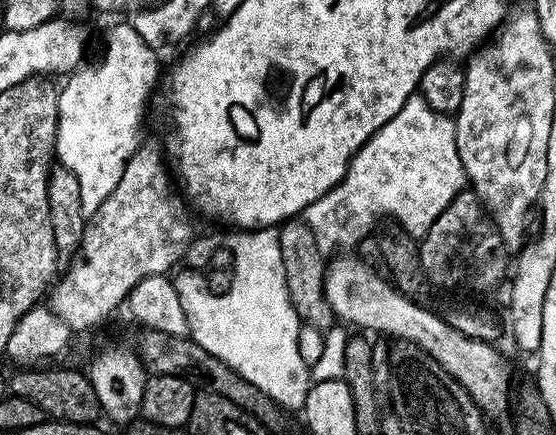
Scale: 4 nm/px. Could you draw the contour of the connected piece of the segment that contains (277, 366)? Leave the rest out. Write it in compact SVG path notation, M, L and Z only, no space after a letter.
M272 233L260 235L234 243L236 261L230 293L215 295L208 288L207 278L200 277L192 292L187 292L184 312L188 317L188 335L194 342L202 345L206 353L226 361L250 385L258 385L262 393L283 404L292 379L288 362L294 359L293 331L302 320L288 292L279 238Z

